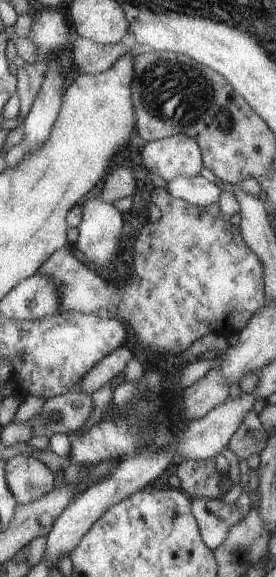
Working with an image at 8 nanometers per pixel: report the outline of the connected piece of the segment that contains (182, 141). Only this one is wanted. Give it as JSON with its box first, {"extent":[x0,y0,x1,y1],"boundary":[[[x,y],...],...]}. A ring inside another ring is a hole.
{"extent":[142,134,204,183],"boundary":[[[173,134],[147,143],[142,159],[146,172],[161,176],[166,183],[177,176],[198,176],[204,168],[201,148],[187,134]]]}

